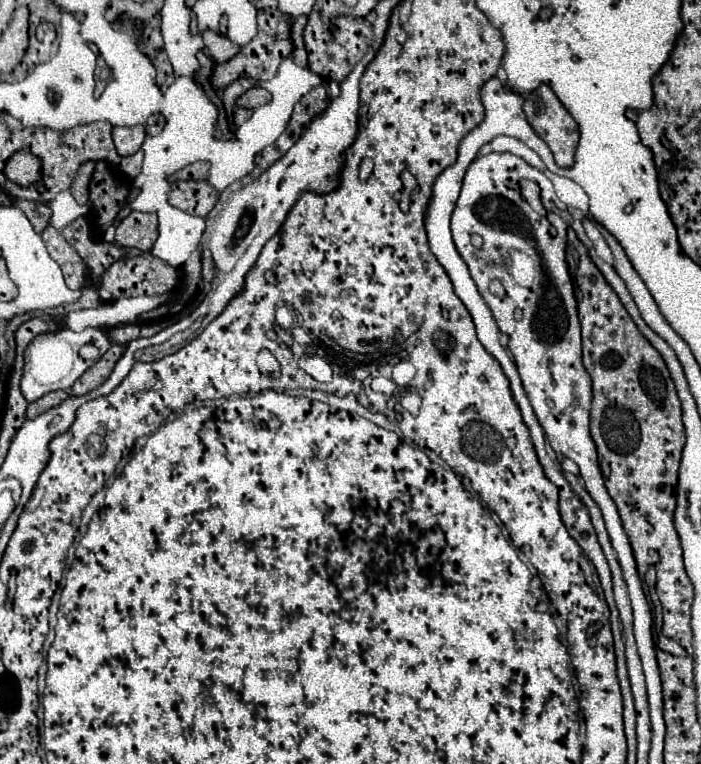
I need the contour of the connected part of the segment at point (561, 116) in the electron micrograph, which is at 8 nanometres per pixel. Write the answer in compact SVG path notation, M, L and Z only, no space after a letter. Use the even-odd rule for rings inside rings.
M541 84L537 90L533 90L525 98L523 110L525 110L527 122L531 124L531 128L551 148L557 166L561 166L561 168L573 166L573 156L575 156L575 150L577 150L577 142L579 142L579 128L577 128L577 122L573 120L573 116L563 108L559 98L555 96L555 92L547 84Z

